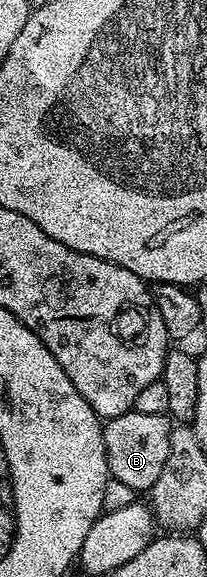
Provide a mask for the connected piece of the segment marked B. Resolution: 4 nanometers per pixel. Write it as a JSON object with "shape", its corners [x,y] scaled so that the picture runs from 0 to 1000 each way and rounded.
{"shape":[[[643,709],[498,733],[498,763],[517,787],[517,813],[536,830],[623,841],[657,854],[725,853],[797,813],[797,792],[816,792],[816,757],[836,733],[807,719],[662,716]]]}

